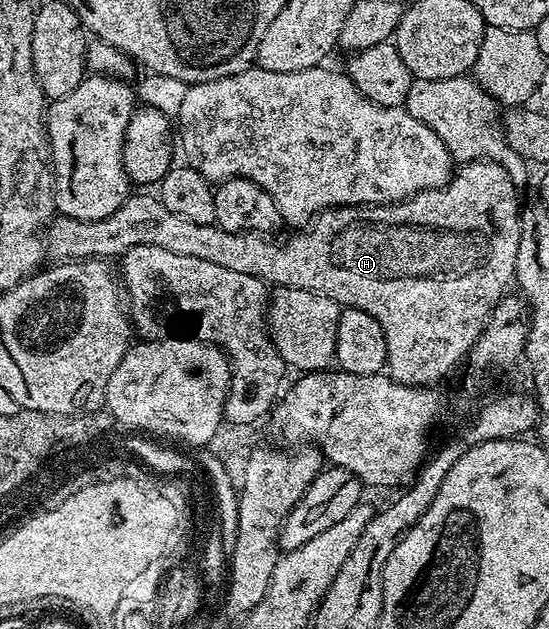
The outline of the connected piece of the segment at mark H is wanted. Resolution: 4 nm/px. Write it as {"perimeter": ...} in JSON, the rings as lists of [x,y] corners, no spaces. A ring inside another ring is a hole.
{"perimeter":[[[477,160],[470,161],[466,164],[459,164],[455,168],[450,182],[447,185],[442,185],[439,189],[425,189],[417,193],[415,197],[407,197],[404,201],[391,201],[389,205],[341,205],[338,209],[324,209],[317,217],[311,220],[310,224],[299,228],[297,231],[291,235],[287,241],[274,241],[278,239],[267,239],[263,234],[260,233],[229,233],[224,231],[217,223],[212,225],[197,225],[192,223],[192,219],[184,219],[180,215],[172,215],[172,211],[168,211],[168,207],[164,207],[164,203],[157,196],[151,195],[149,197],[149,192],[138,191],[133,195],[127,197],[126,202],[122,204],[116,211],[112,211],[112,215],[108,215],[108,219],[100,219],[99,221],[81,221],[80,219],[72,219],[71,217],[64,217],[61,215],[55,216],[54,220],[50,222],[48,228],[44,233],[44,249],[48,254],[49,260],[54,263],[61,263],[63,261],[85,261],[87,259],[111,259],[110,257],[117,258],[119,255],[126,253],[132,247],[140,247],[141,245],[151,245],[152,247],[164,247],[164,251],[176,251],[176,255],[192,255],[196,259],[208,259],[208,263],[216,263],[216,267],[228,267],[231,271],[240,271],[240,275],[252,275],[253,277],[258,277],[261,281],[266,282],[267,286],[270,287],[281,287],[283,289],[303,289],[304,291],[312,291],[313,293],[323,293],[328,295],[328,299],[335,301],[340,307],[345,307],[348,309],[359,309],[360,311],[368,311],[368,315],[372,315],[372,319],[376,319],[380,323],[380,327],[384,331],[384,339],[386,340],[386,368],[385,372],[389,377],[396,383],[401,385],[416,385],[419,387],[434,387],[437,386],[437,381],[441,377],[446,377],[454,369],[454,364],[458,360],[465,358],[469,354],[470,349],[478,342],[478,336],[482,334],[482,330],[486,328],[486,323],[490,319],[491,313],[494,312],[494,308],[498,306],[498,302],[502,300],[503,297],[507,296],[509,287],[511,288],[512,282],[514,281],[514,260],[516,259],[516,247],[520,247],[520,231],[522,230],[522,219],[520,216],[520,200],[518,201],[519,190],[516,188],[515,181],[508,175],[508,171],[504,167],[498,165],[497,161],[493,160]]]}

